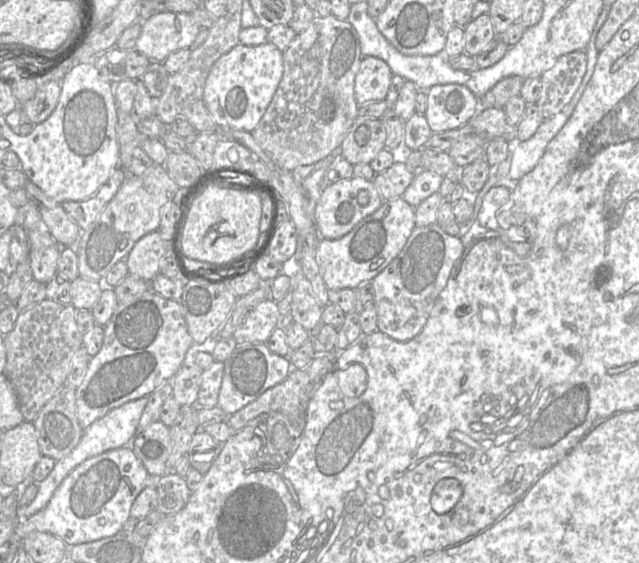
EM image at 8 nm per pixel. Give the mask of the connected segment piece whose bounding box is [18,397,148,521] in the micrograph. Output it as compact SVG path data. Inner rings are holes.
M142 397L123 404L108 412L104 417L93 422L83 434L79 444L65 457L56 460L54 468L48 476L38 483L38 492L34 500L25 506L18 506L18 521L20 518L28 518L42 510L53 493L66 478L66 476L85 460L102 454L104 452L128 446L137 434L137 426L140 422L142 413L147 405L148 397Z

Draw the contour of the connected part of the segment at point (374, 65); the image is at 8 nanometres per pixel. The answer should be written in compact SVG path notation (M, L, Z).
M373 56L363 57L354 85L354 95L359 106L369 102L383 101L393 75L384 60Z

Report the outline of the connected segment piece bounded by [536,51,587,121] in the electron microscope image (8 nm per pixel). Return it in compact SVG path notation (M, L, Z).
M573 51L562 55L541 77L541 91L536 105L543 121L559 113L571 100L584 77L587 68L585 51Z

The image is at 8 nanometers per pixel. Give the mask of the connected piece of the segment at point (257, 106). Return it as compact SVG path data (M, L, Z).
M266 42L251 46L238 43L222 55L211 67L203 91L205 107L220 130L253 132L270 105L284 71L283 52Z

